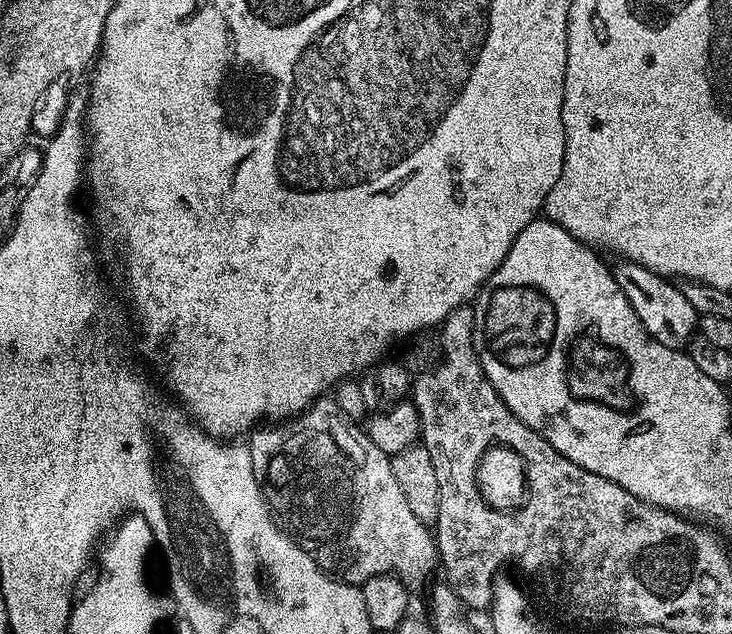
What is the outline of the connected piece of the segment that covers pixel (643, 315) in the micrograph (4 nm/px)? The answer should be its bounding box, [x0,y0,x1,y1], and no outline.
[611,258,698,349]

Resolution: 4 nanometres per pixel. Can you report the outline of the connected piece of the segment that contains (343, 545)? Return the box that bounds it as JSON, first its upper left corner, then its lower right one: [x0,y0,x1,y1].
[246,398,438,590]

